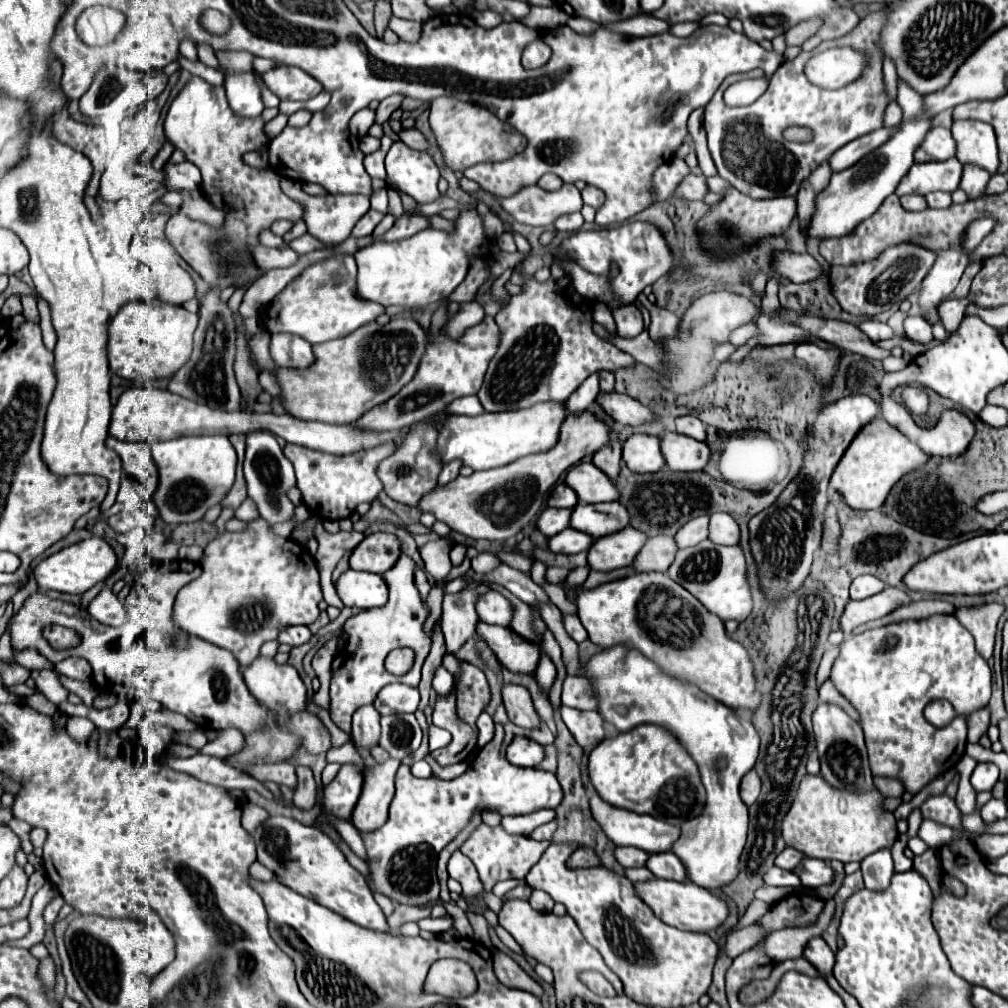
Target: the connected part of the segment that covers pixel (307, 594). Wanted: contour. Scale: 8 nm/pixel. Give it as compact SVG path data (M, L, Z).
M261 516L257 520L251 520L247 530L219 532L205 548L205 556L201 558L201 570L203 572L199 578L191 580L179 590L173 620L189 634L201 636L211 644L231 650L243 668L257 658L263 642L275 640L283 628L293 624L307 626L319 616L317 604L323 600L323 594L319 586L319 570L315 566L315 558L303 544L271 532L271 524Z

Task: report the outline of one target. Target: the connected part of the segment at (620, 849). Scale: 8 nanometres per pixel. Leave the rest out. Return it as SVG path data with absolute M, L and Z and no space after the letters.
M615 846L613 854L615 854L615 860L617 860L621 866L625 866L625 868L643 866L645 860L649 858L647 852L639 850L639 848L625 848L625 846Z

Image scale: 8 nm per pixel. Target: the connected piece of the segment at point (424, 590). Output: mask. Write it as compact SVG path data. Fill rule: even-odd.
M416 569L414 578L417 589L419 590L421 597L423 597L422 599L425 600L431 590L425 571L423 569Z

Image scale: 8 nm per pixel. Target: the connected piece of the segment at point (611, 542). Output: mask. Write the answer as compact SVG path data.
M625 526L625 530L617 534L597 538L587 550L587 562L591 570L601 570L601 572L625 568L633 562L633 556L637 556L645 540L647 536L643 532L637 532L631 526Z

